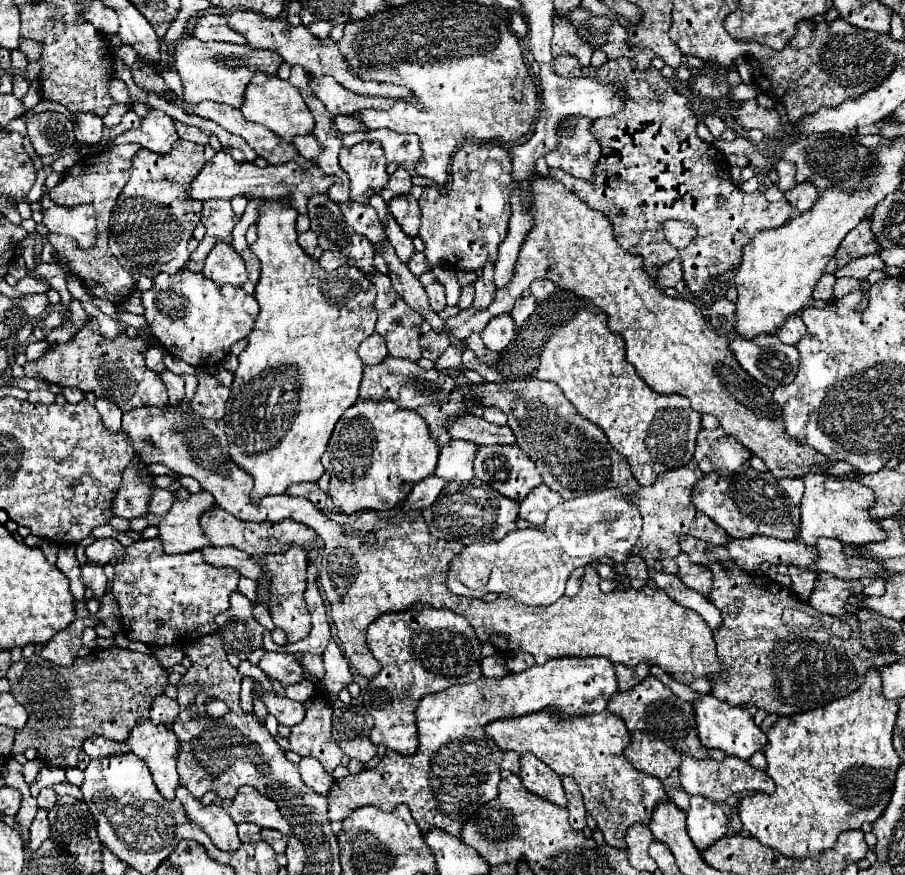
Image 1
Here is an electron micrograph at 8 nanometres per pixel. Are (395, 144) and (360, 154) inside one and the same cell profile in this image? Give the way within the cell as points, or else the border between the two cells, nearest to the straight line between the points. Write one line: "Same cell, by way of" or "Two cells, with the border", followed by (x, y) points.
Two cells, with the border (344, 146), (354, 147), (358, 143), (361, 143), (362, 141), (373, 141), (380, 143), (387, 160), (386, 170), (389, 174)

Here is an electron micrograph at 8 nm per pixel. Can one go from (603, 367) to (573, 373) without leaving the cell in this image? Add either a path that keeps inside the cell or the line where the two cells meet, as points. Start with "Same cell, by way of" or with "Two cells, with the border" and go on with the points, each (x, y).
Same cell, by way of (588, 367)

